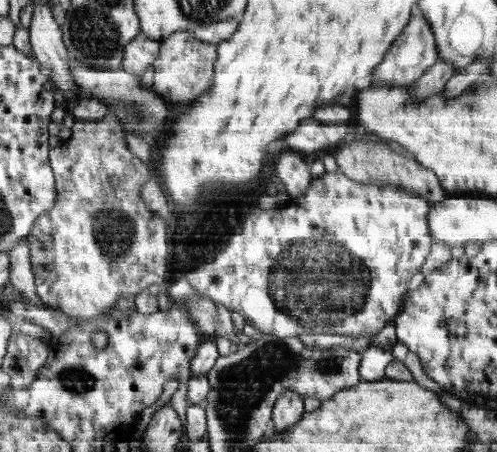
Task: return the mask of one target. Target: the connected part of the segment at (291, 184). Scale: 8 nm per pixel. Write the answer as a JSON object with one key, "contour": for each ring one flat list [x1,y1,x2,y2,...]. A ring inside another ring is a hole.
{"contour":[[293,151,281,153,281,157,275,161,275,175,285,185,285,191,291,199,303,197,303,193,311,185,309,165,305,165,299,153]]}

